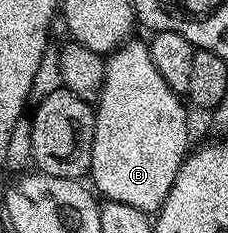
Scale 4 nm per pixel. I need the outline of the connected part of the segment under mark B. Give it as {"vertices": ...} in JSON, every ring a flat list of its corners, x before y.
{"vertices":[[130,39,108,54,101,95,95,105,93,150,88,176,93,177,92,188,105,201,127,203,127,207,135,207,139,211,153,215,167,199,171,183,175,183,175,175,179,175,179,167,190,152,189,117,185,114,186,106,182,98,175,91,171,91,171,87,163,83,163,75,155,71,148,44,144,40,137,40]]}

